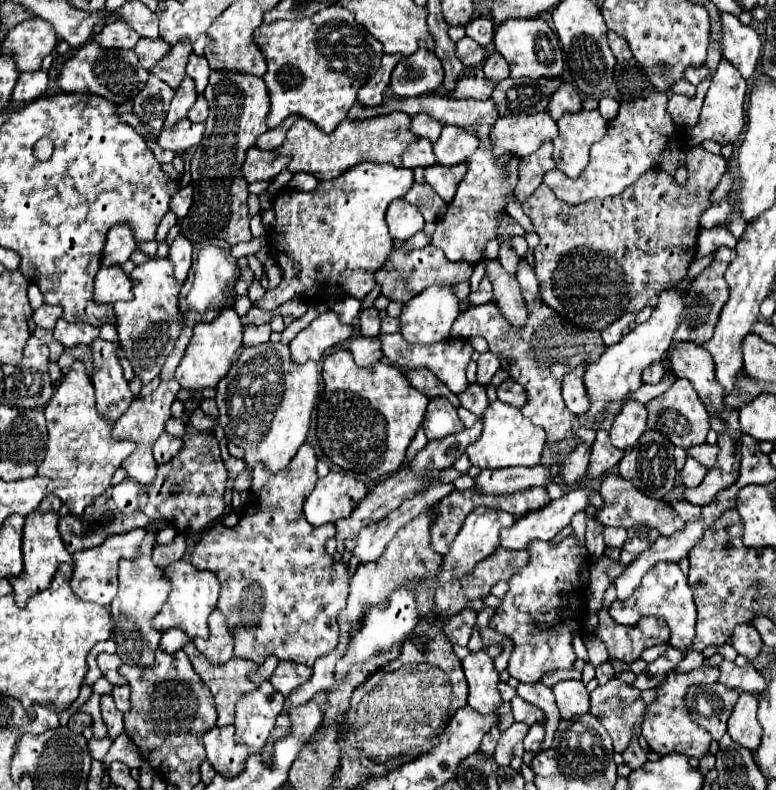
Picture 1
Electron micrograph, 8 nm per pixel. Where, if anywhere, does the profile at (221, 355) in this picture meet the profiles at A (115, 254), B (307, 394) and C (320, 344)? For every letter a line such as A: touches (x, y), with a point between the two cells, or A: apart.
A: apart
B: touches (223, 377)
C: apart

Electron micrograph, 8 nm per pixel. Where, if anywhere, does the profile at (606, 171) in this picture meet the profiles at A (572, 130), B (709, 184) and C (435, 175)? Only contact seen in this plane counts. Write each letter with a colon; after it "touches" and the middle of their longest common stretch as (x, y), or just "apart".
A: touches (588, 160)
B: touches (595, 198)
C: apart

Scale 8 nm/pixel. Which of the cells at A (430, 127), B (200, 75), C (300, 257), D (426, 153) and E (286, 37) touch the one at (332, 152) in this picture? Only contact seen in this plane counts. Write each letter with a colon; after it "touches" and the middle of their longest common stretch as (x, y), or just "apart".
A: touches (412, 130)
B: apart
C: touches (358, 164)
D: touches (406, 150)
E: touches (319, 127)

